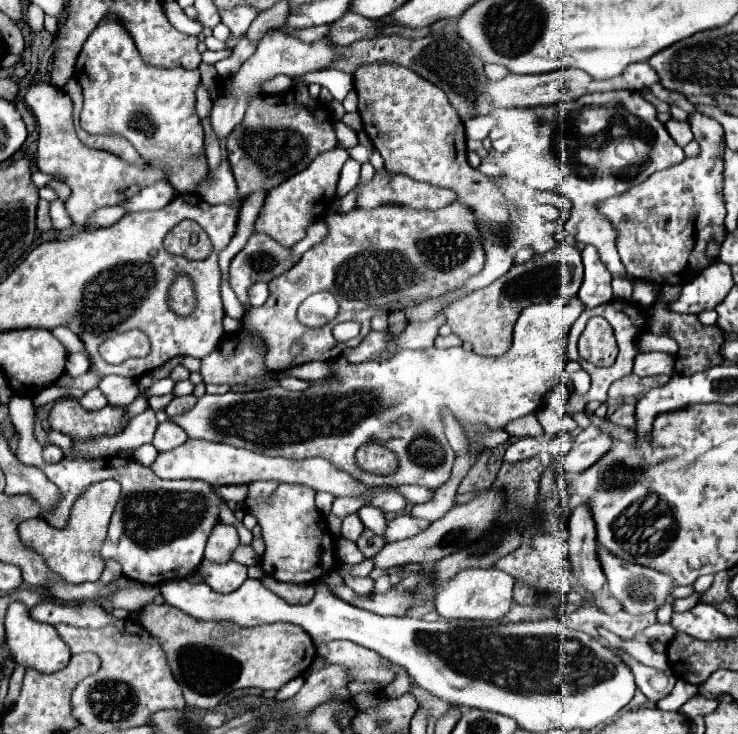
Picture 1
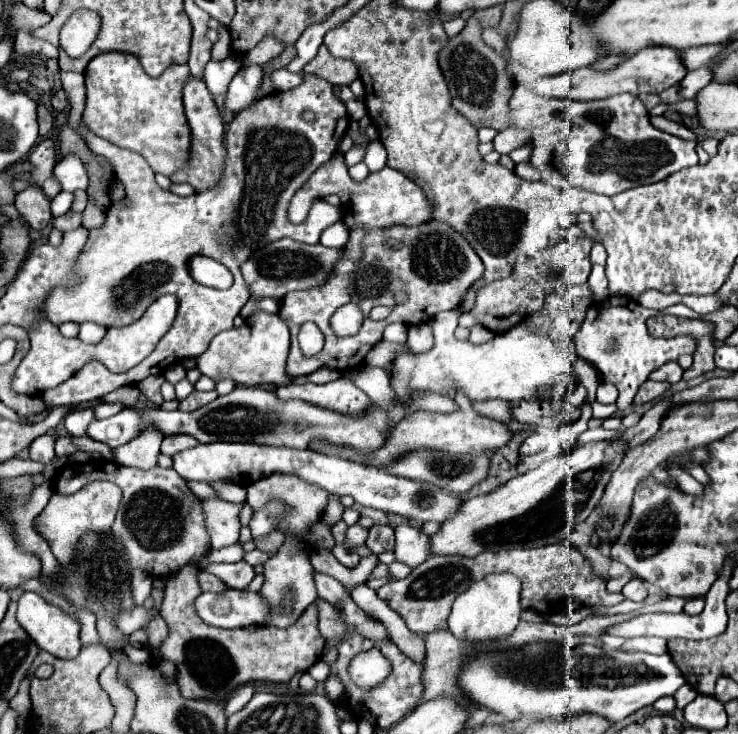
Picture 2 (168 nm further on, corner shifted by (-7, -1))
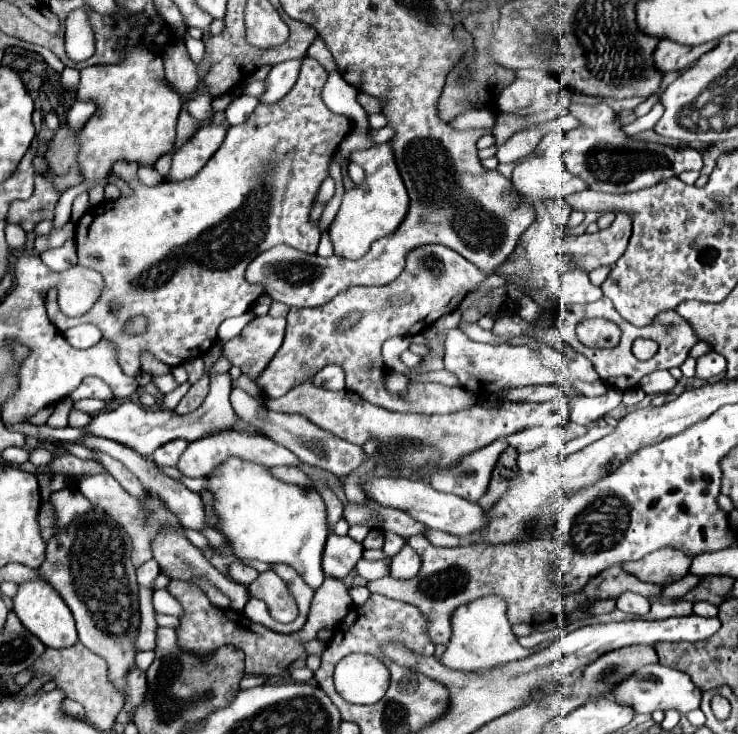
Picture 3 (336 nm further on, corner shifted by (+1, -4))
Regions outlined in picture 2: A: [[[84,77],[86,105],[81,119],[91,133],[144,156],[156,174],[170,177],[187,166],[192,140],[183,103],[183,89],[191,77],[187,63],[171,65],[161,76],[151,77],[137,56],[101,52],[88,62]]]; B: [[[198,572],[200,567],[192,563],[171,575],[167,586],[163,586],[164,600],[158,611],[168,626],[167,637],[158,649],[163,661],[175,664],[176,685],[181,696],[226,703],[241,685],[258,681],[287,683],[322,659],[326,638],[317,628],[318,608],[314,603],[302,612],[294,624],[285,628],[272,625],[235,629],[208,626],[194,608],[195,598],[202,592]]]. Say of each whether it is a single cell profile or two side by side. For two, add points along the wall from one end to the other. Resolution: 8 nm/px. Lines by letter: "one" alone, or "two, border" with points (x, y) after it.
A: one
B: one

